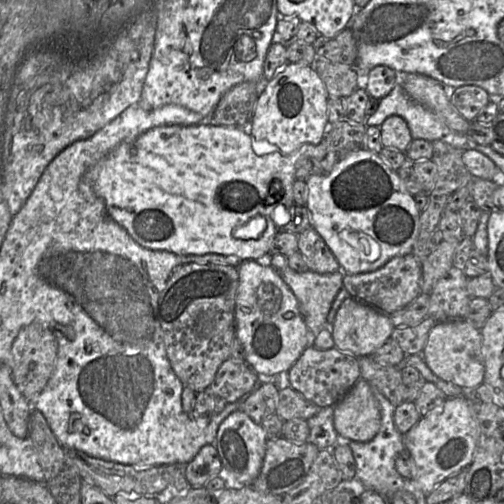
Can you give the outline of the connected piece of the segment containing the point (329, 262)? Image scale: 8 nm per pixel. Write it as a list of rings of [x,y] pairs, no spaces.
[[[313,227],[296,235],[298,251],[302,254],[310,271],[318,274],[329,274],[341,270],[334,254]]]

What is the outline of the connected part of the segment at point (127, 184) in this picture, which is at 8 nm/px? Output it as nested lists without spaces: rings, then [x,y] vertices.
[[[200,123],[193,126],[168,125],[151,128],[140,135],[130,144],[122,144],[111,152],[106,158],[92,169],[95,169],[95,181],[93,189],[101,198],[107,208],[109,215],[122,226],[131,238],[140,246],[158,251],[168,251],[177,255],[204,255],[209,253],[225,256],[237,256],[243,260],[268,258],[269,251],[276,234],[281,227],[286,225],[292,217],[293,185],[296,181],[295,172],[297,162],[305,157],[322,159],[328,152],[327,139],[323,137],[317,145],[304,144],[292,154],[262,149],[254,149],[253,137],[241,127],[228,127]]]

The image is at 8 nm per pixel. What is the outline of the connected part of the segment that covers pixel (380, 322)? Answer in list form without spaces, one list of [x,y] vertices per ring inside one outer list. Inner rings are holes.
[[[353,297],[343,301],[331,325],[334,347],[342,352],[348,352],[356,357],[370,356],[384,345],[392,335],[395,327],[390,315],[360,302]]]

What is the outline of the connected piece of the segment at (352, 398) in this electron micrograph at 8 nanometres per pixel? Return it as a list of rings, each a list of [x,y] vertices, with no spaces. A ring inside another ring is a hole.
[[[360,378],[334,406],[334,428],[342,440],[370,442],[379,432],[381,410],[371,385]]]

